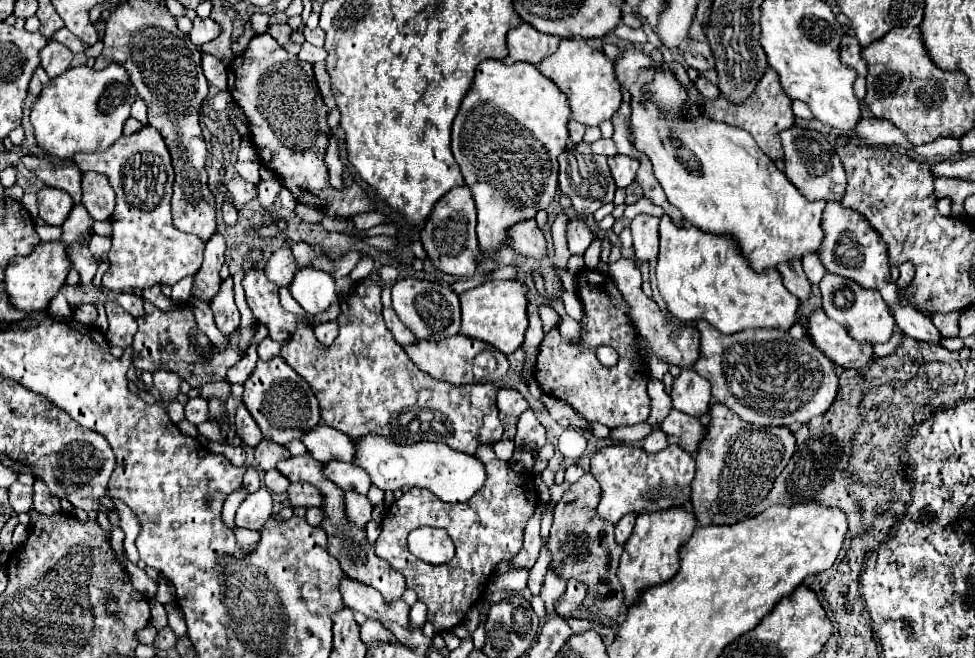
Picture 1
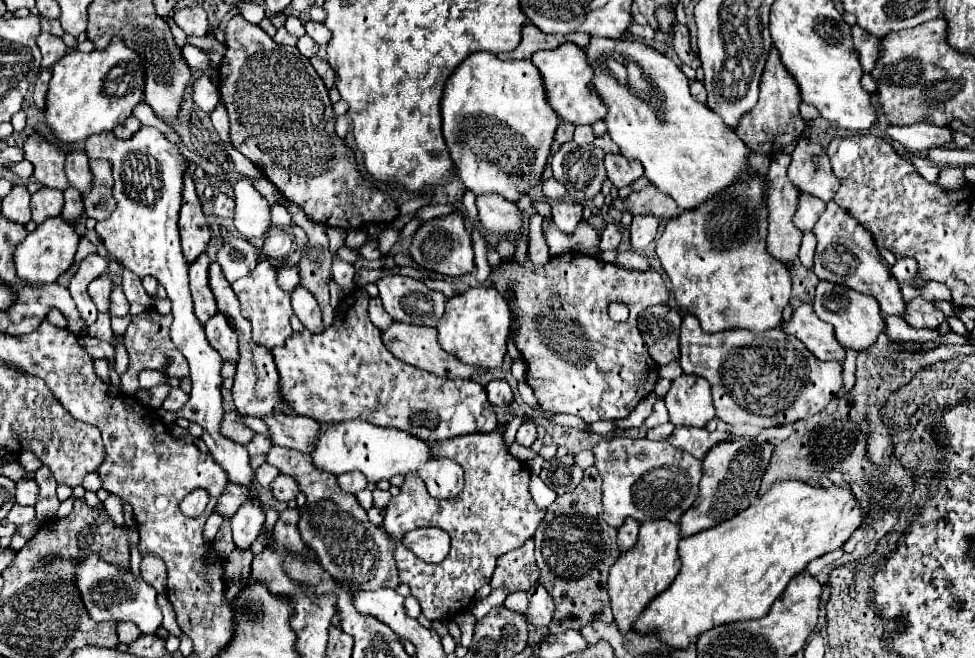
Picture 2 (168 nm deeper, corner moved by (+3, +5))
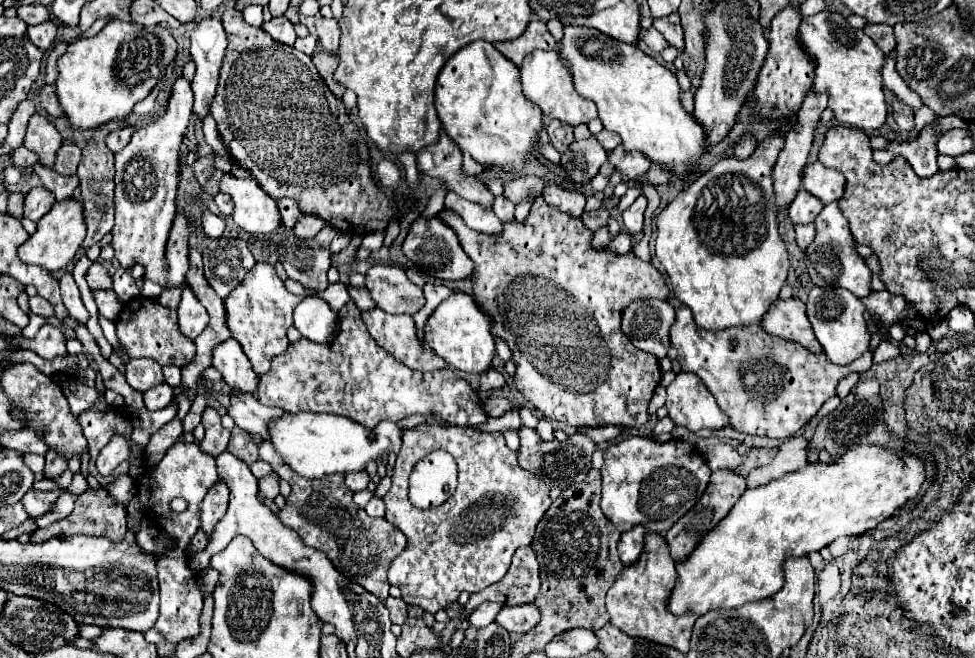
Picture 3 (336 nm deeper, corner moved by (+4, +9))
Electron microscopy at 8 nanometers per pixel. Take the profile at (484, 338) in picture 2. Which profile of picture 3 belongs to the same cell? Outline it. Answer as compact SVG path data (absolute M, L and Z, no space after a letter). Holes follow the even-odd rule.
M454 292L438 304L424 326L426 344L452 368L462 372L486 372L494 356L494 338L490 334L492 320L476 306L474 298L464 292Z

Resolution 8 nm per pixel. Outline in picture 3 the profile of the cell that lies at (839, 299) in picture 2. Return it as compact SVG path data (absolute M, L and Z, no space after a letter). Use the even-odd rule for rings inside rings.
M828 286L828 288L812 288L810 290L808 302L806 302L806 316L812 324L816 340L820 342L828 362L846 366L846 364L854 362L856 358L860 358L868 350L870 334L868 334L862 314L864 314L862 302L844 288Z

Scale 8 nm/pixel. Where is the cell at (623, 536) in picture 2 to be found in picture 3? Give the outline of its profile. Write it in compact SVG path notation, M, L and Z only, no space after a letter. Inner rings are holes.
M634 526L632 530L624 532L620 542L618 542L618 554L624 566L632 566L638 562L642 550L644 550L644 536L646 530L644 526Z

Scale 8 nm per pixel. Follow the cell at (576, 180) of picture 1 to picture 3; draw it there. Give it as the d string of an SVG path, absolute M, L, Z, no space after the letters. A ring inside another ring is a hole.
M590 136L588 140L576 140L570 144L570 148L562 156L562 168L572 182L582 184L590 182L598 174L606 158L606 150L594 136Z

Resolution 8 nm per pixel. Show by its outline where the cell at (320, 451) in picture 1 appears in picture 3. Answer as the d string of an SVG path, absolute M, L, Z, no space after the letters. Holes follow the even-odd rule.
M230 394L230 404L226 412L234 418L238 428L258 434L264 440L268 438L268 422L284 414L282 410L260 404L254 394Z

